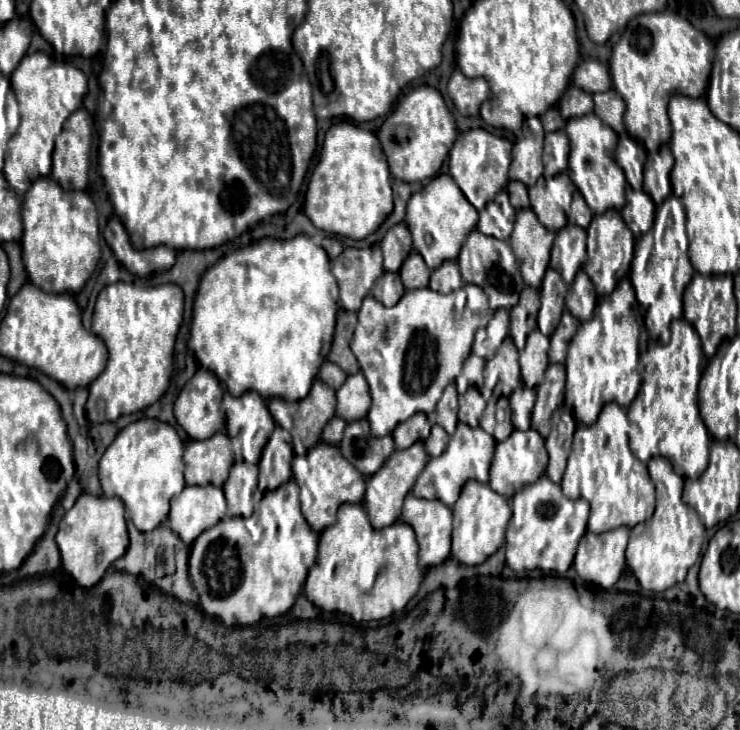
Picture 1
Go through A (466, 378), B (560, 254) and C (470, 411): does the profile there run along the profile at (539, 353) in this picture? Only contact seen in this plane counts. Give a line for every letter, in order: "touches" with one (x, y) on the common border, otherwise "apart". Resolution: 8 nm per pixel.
A: apart
B: apart
C: apart

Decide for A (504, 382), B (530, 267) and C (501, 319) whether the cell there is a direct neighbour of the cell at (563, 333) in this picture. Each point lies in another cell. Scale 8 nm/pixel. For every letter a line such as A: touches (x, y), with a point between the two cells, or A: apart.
A: apart
B: apart
C: apart

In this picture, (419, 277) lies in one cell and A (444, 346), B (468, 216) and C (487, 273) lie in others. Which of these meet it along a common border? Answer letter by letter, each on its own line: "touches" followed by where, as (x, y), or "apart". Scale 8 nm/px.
A: touches (416, 288)
B: touches (422, 259)
C: apart

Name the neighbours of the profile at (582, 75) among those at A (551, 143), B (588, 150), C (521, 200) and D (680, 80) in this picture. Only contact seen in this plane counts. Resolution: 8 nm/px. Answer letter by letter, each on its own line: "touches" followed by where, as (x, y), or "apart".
A: apart
B: apart
C: apart
D: touches (609, 70)

